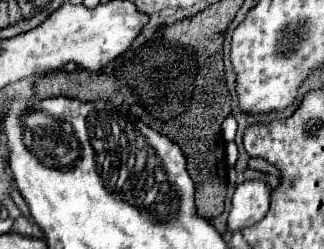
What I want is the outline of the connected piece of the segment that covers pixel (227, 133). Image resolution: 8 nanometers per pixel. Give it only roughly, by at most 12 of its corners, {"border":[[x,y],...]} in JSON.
{"border":[[228,116],[222,122],[222,136],[227,142],[236,136],[236,120]]}

